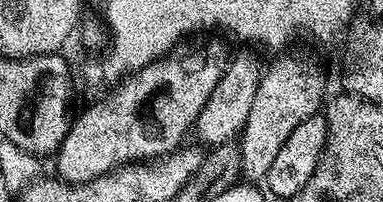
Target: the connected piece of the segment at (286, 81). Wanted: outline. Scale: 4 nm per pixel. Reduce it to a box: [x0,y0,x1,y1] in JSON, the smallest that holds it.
[237,56,327,181]

